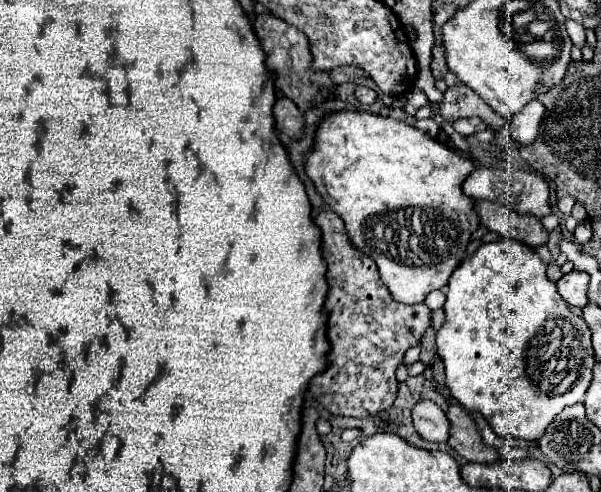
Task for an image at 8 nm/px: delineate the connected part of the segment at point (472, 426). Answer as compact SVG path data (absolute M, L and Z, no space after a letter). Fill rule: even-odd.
M450 404L448 418L452 422L448 444L460 456L464 456L468 462L478 464L490 464L498 458L498 452L482 442L482 436L470 410L466 410L462 404Z

